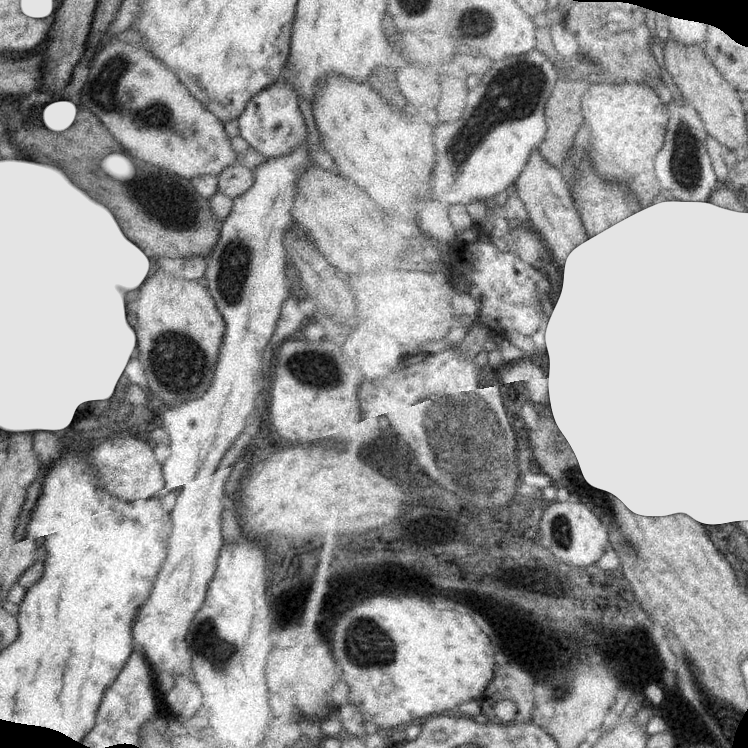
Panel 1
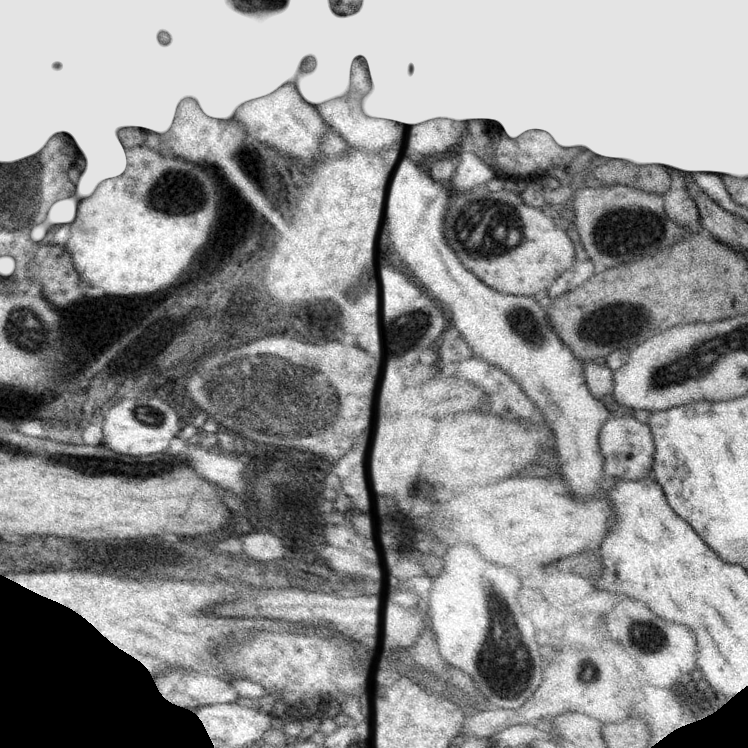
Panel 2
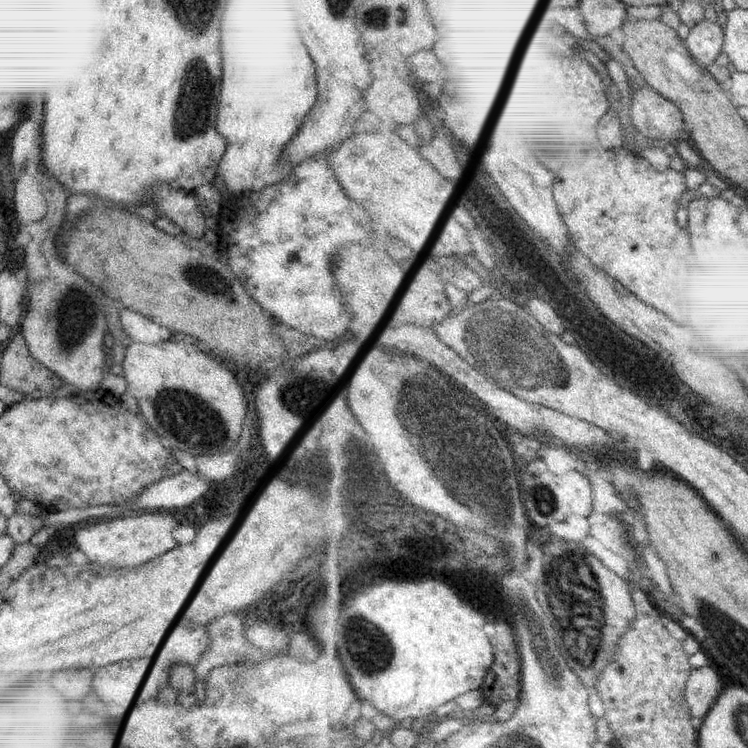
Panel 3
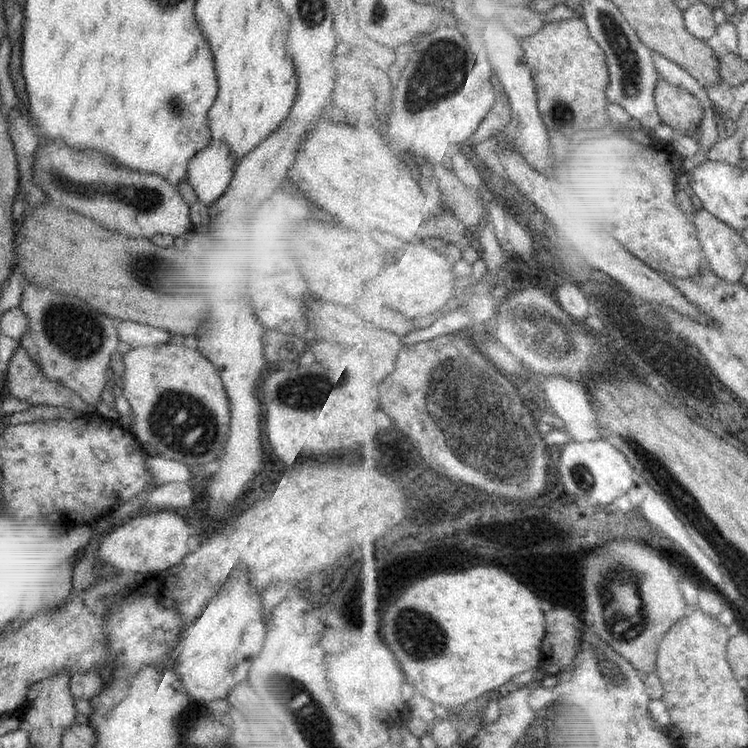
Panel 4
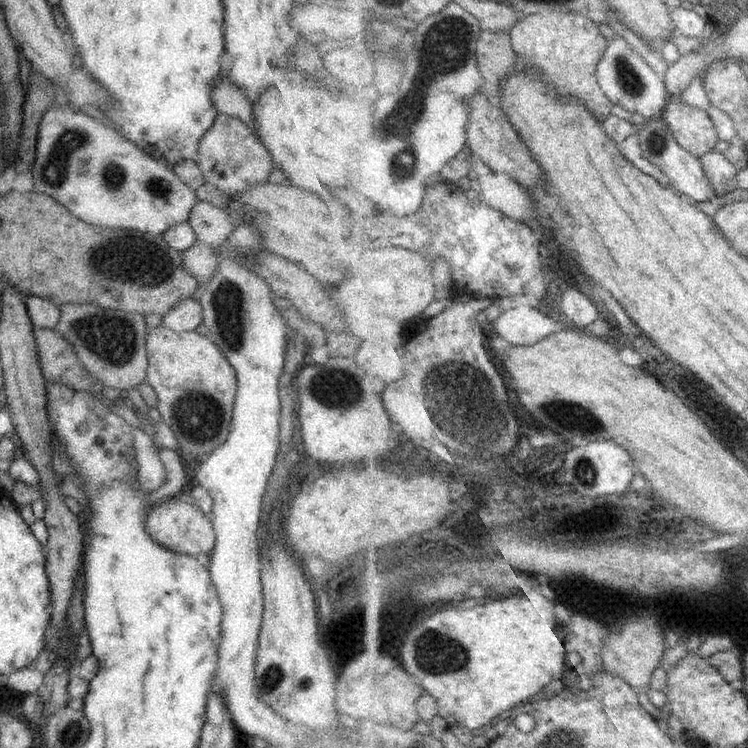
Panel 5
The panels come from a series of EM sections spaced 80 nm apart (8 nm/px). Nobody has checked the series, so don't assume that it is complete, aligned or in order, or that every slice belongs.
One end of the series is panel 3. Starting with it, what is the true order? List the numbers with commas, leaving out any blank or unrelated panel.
3, 4, 2, 1, 5

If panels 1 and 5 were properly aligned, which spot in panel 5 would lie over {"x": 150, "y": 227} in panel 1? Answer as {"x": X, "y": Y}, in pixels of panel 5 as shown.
{"x": 135, "y": 295}

